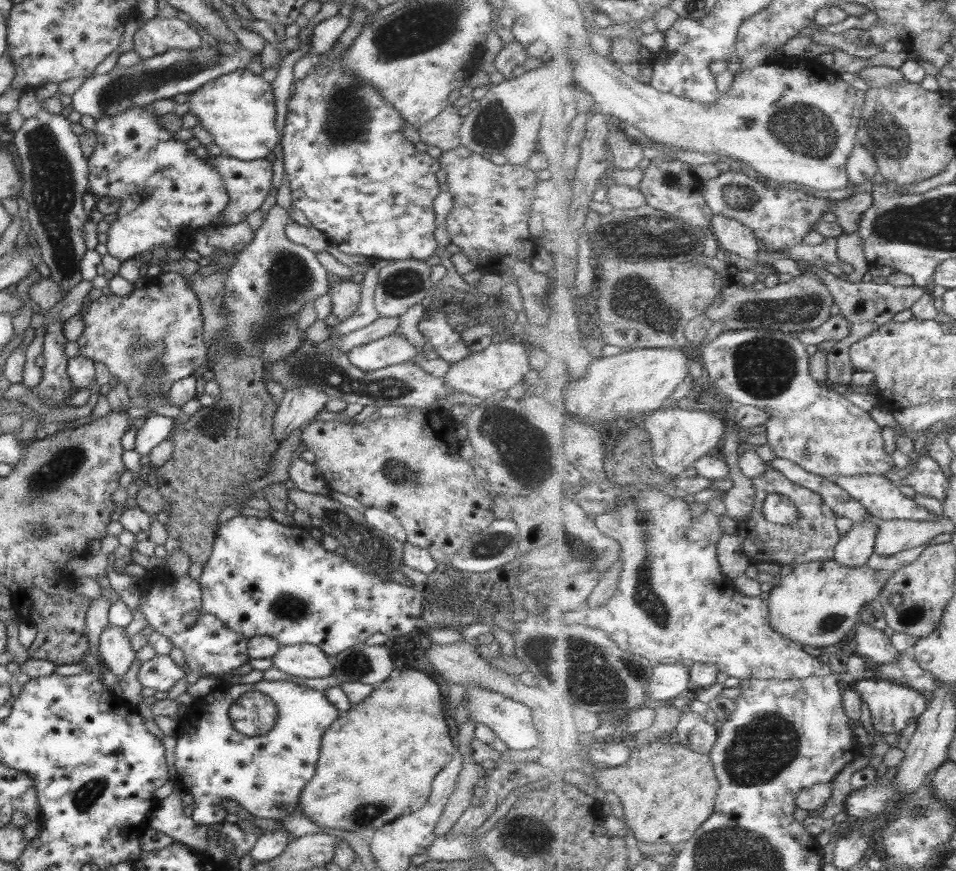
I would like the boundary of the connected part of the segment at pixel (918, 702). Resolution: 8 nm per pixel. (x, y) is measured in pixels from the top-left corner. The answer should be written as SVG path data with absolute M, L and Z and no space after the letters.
M867 676L857 681L855 690L861 695L863 702L867 704L872 726L879 735L895 734L895 732L905 730L911 724L911 720L917 721L916 718L926 711L928 705L928 700L921 694L921 691L875 677Z

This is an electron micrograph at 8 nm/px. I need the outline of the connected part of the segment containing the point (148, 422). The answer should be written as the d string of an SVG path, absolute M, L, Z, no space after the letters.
M151 415L146 417L140 429L136 430L134 447L137 454L148 454L151 448L169 438L175 427L175 420L165 416Z

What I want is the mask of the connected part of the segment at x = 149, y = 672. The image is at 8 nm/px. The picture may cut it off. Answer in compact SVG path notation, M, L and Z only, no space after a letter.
M155 655L147 662L141 663L137 675L142 688L150 688L157 692L168 692L175 682L185 678L183 670L167 655Z

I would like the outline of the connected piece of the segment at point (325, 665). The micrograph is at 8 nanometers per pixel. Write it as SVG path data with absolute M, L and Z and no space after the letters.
M309 644L283 645L271 657L272 668L301 679L332 676L329 656Z

